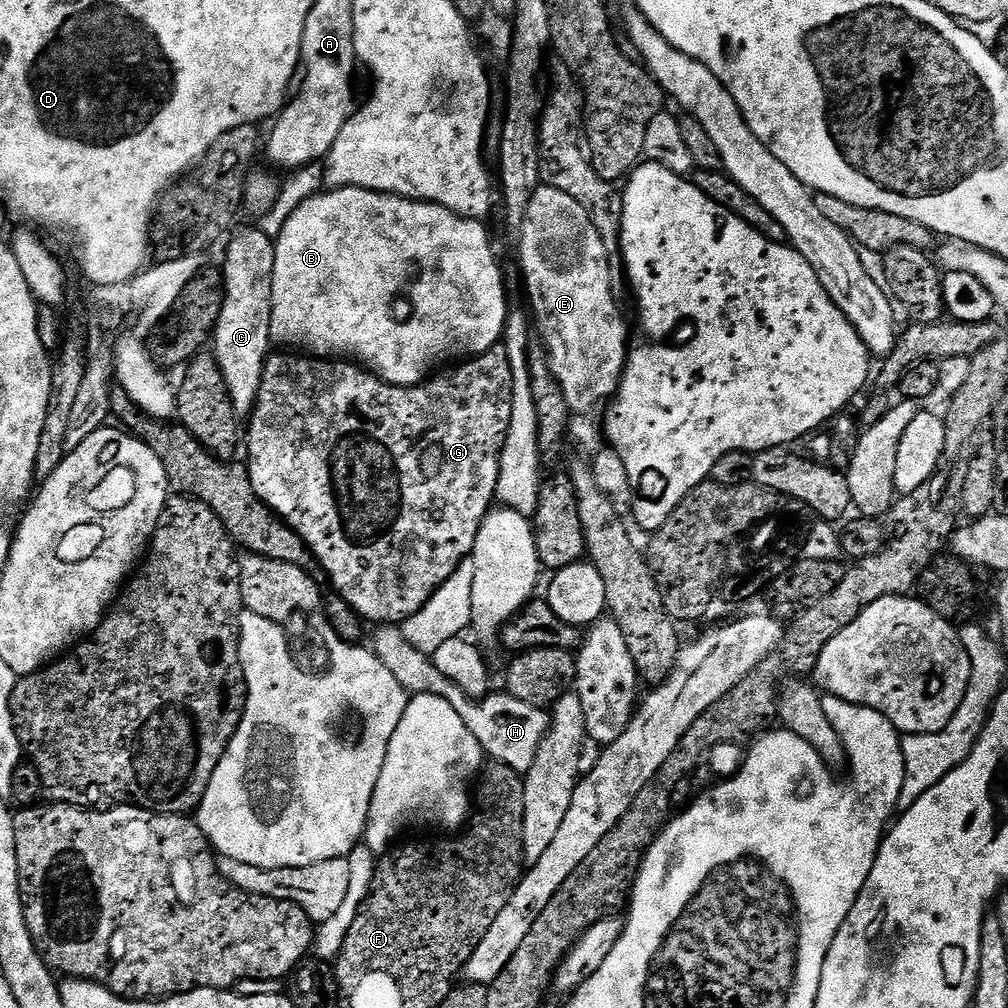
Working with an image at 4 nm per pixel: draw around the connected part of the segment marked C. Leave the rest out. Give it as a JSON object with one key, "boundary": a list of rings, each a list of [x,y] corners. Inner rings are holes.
{"boundary":[[[252,226],[237,227],[229,235],[224,264],[222,263],[224,302],[212,343],[216,363],[222,370],[232,405],[236,414],[242,418],[251,415],[253,406],[256,405],[264,362],[272,346],[269,332],[276,246],[275,241],[258,226]]]}

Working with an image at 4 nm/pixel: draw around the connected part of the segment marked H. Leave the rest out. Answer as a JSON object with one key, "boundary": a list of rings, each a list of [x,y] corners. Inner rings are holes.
{"boundary":[[[380,626],[375,632],[376,637],[373,638],[372,644],[370,643],[371,651],[376,653],[382,666],[386,666],[386,670],[390,670],[394,678],[398,678],[405,692],[412,696],[430,694],[450,702],[458,718],[466,722],[466,730],[470,730],[470,734],[474,734],[474,738],[478,738],[478,742],[484,747],[485,757],[491,758],[495,763],[510,766],[510,770],[515,772],[528,773],[530,766],[534,766],[540,741],[548,732],[550,716],[545,709],[526,706],[526,702],[518,702],[518,698],[507,694],[489,694],[475,700],[467,696],[461,688],[454,686],[454,682],[450,682],[450,678],[446,678],[442,670],[438,670],[429,653],[420,652],[410,642],[406,642],[399,627]]]}

